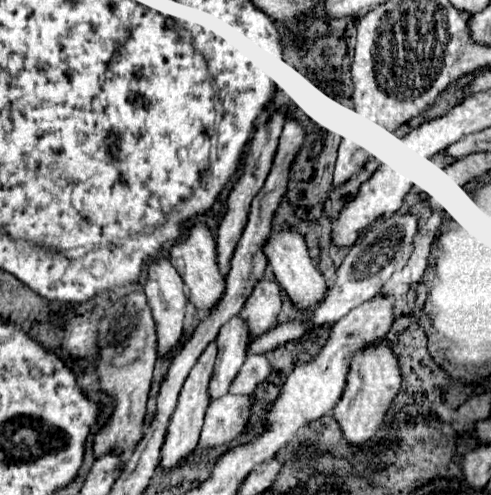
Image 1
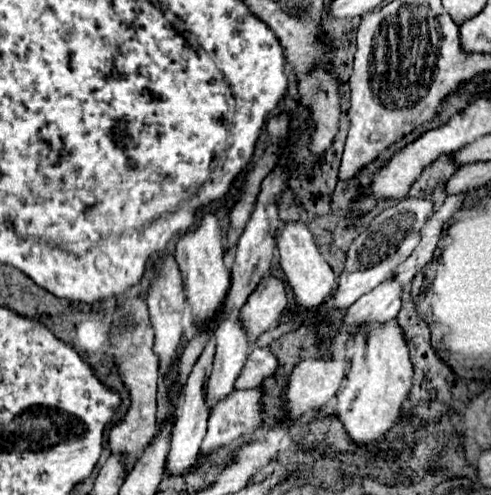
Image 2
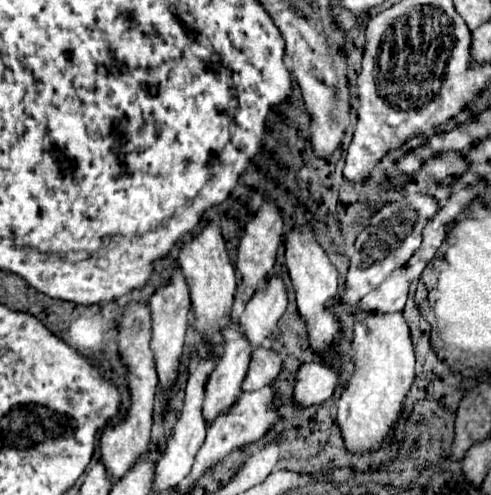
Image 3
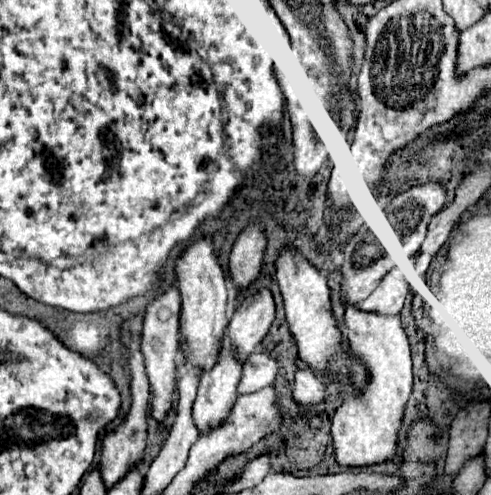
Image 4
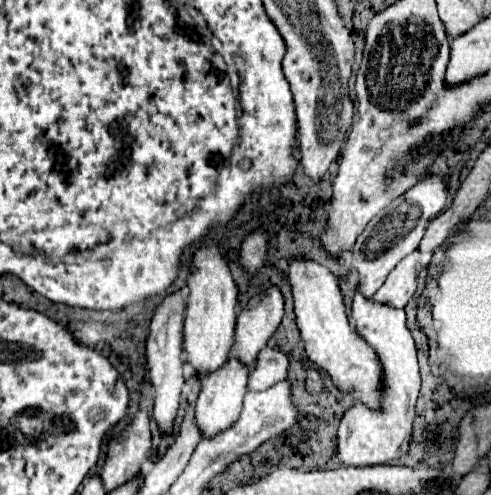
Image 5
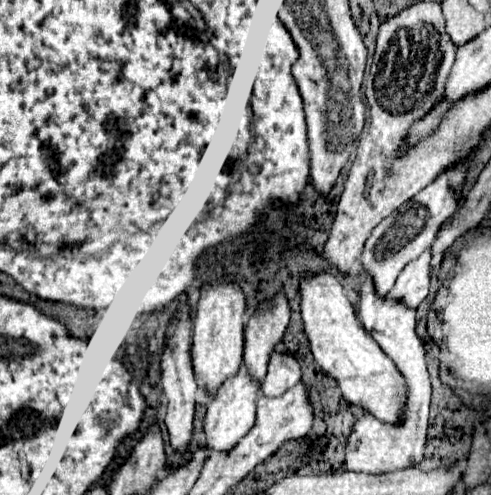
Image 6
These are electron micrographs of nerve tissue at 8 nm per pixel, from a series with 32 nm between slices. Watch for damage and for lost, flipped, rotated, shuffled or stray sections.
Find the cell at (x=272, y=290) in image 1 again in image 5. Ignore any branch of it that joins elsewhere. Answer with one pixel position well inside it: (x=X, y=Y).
(x=258, y=322)

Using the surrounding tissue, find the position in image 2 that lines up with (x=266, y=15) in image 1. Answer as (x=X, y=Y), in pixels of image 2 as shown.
(x=266, y=28)

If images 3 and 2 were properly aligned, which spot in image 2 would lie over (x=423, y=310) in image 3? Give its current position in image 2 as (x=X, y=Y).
(x=420, y=313)

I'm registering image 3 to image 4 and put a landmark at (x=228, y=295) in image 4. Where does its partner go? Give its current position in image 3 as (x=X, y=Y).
(x=237, y=289)

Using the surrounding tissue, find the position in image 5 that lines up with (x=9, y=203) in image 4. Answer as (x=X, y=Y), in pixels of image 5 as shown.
(x=18, y=197)

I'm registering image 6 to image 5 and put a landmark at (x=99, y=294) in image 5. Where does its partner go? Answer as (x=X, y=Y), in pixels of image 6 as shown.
(x=87, y=288)

